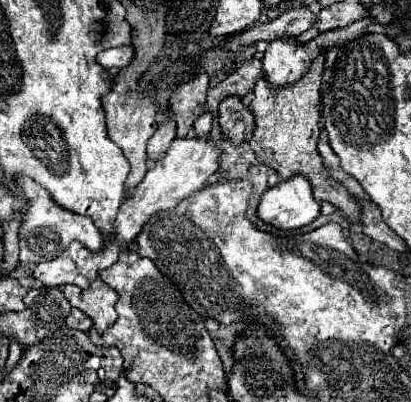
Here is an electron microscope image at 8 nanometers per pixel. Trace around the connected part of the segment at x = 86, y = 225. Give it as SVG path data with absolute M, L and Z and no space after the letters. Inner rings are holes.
M31 178L21 180L21 188L23 188L25 196L29 198L29 210L27 210L25 222L21 224L21 230L19 230L19 248L21 248L19 260L21 260L21 266L51 260L53 256L61 254L73 240L81 242L85 248L89 248L89 252L101 252L103 236L99 234L93 220L89 220L87 216L81 216L81 214L73 214L65 208L59 208L51 200L47 190L43 190Z

